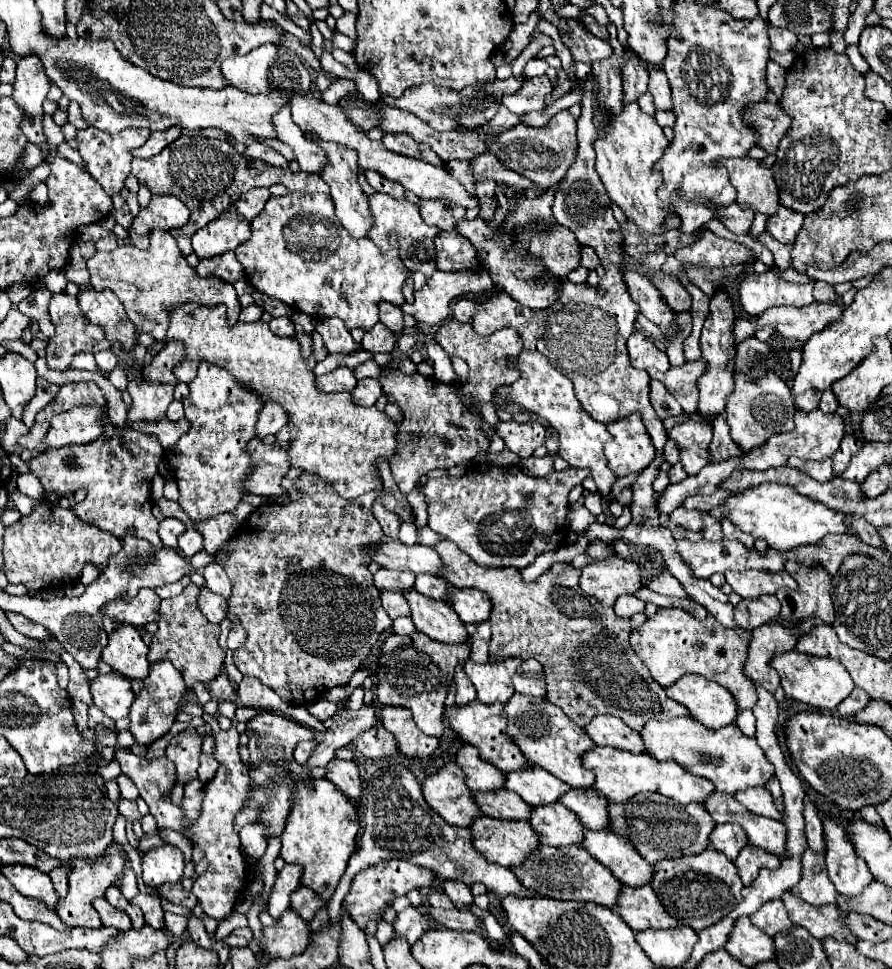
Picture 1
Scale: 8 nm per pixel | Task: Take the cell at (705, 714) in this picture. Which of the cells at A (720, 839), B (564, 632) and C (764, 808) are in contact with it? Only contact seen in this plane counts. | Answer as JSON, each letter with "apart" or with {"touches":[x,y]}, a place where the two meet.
{"A":"apart","B":{"touches":[677,701]},"C":"apart"}

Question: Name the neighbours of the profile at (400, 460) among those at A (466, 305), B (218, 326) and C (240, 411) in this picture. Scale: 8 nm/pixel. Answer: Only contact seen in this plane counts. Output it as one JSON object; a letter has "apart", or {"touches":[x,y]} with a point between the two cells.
{"A":{"touches":[460,320]},"B":{"touches":[398,444]},"C":"apart"}

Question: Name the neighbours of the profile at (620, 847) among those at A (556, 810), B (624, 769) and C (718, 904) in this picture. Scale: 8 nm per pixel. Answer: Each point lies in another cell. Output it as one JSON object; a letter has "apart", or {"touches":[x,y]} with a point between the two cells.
{"A":{"touches":[583,837]},"B":"apart","C":{"touches":[652,874]}}

